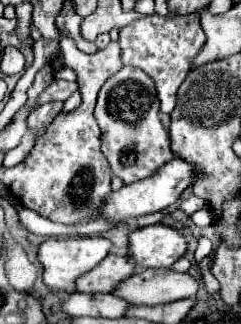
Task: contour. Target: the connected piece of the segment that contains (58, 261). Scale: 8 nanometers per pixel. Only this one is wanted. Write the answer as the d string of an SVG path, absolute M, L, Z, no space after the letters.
M77 237L77 239L47 239L39 245L37 259L43 265L43 281L53 291L65 291L73 293L75 279L87 271L91 271L95 265L103 261L103 257L109 253L111 241L103 237Z

